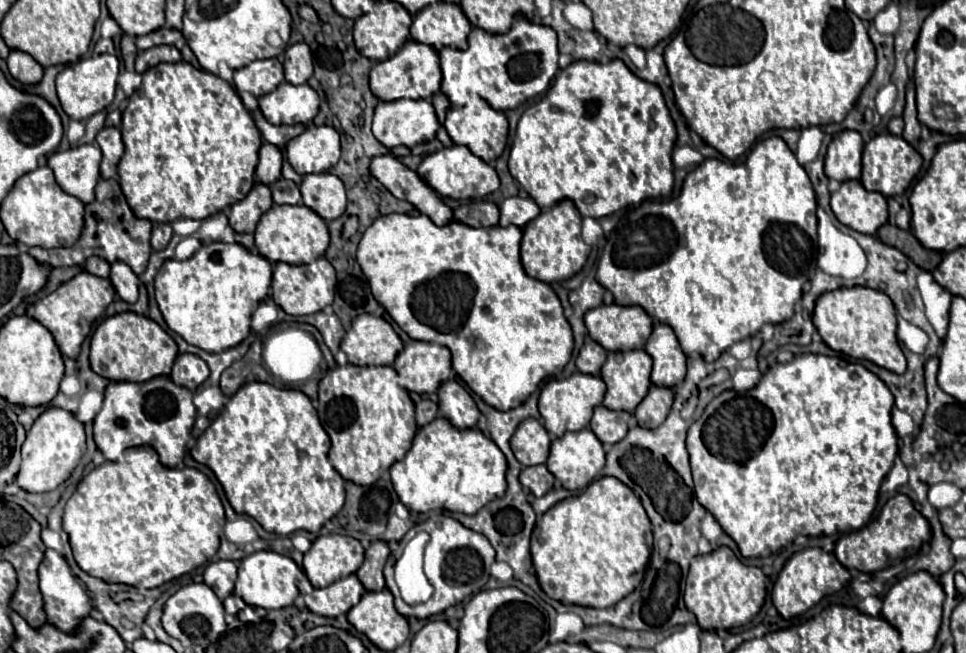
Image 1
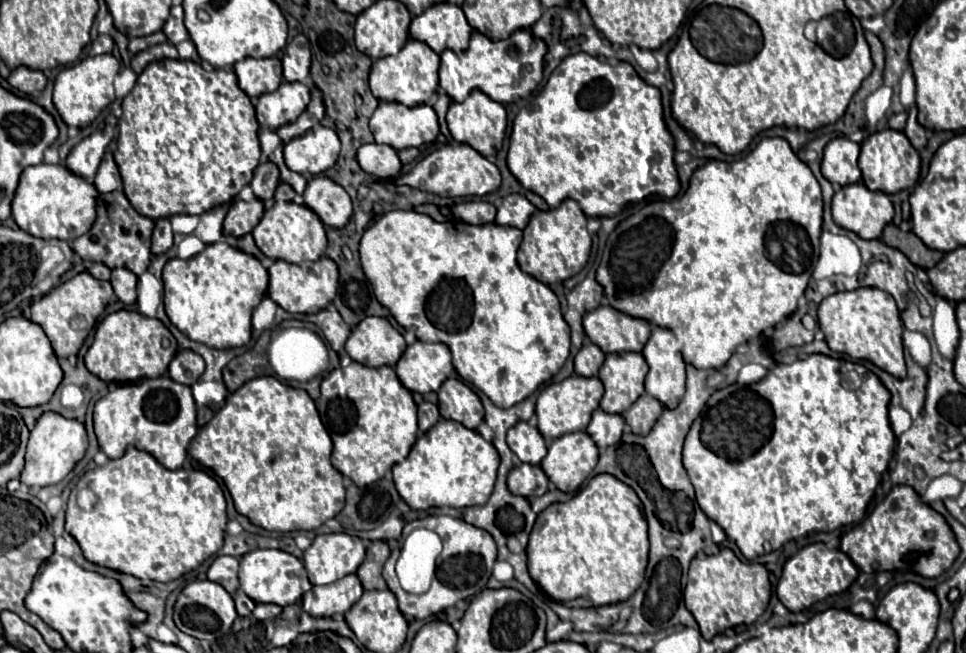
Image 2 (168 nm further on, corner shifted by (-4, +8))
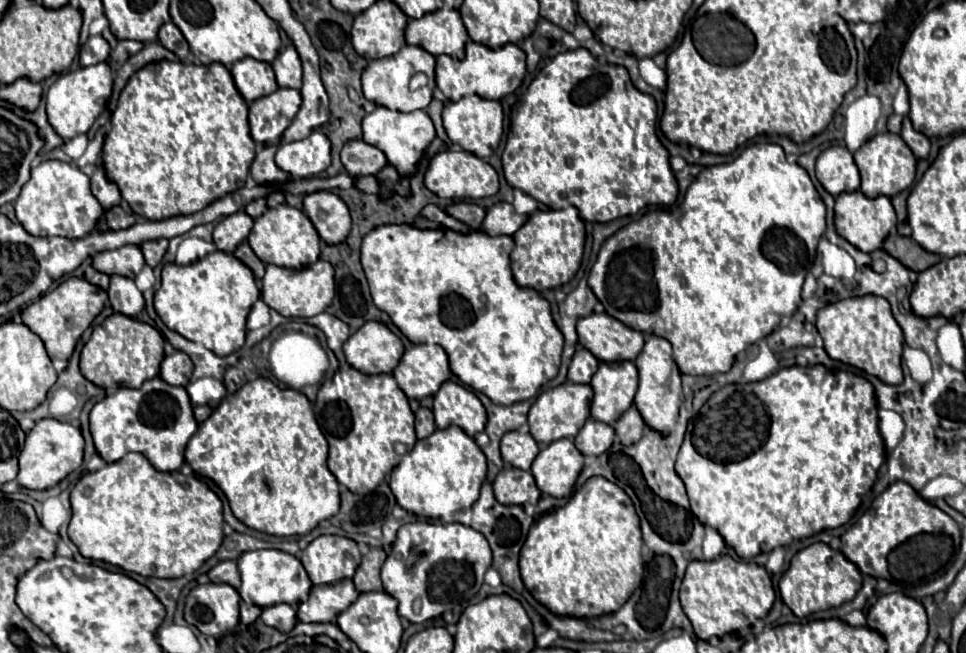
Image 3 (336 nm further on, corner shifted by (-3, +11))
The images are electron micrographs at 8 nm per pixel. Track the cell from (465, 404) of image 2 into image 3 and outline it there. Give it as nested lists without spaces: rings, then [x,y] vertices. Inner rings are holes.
[[[451,380],[441,384],[439,392],[435,394],[433,412],[437,428],[447,428],[455,424],[463,428],[469,436],[481,432],[487,422],[481,400],[471,390]]]

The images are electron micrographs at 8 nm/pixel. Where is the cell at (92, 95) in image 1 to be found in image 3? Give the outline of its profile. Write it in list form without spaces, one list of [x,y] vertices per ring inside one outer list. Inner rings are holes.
[[[107,62],[77,68],[59,76],[47,92],[47,116],[51,126],[65,140],[87,132],[93,126],[95,118],[107,108],[111,88],[113,88],[113,74]]]

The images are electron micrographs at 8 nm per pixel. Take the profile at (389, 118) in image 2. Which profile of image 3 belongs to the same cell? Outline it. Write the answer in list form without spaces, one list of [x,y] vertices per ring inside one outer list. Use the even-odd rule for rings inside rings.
[[[377,106],[371,114],[363,118],[363,140],[377,146],[379,150],[385,152],[387,162],[393,164],[399,174],[413,174],[417,160],[425,152],[425,148],[431,144],[435,138],[435,126],[425,110],[415,110],[415,112],[395,112],[385,106]]]

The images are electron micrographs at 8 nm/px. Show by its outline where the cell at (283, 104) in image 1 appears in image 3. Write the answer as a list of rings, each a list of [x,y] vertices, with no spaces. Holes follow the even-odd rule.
[[[279,88],[269,96],[253,100],[249,106],[249,130],[253,140],[277,146],[299,106],[301,92],[295,88]]]

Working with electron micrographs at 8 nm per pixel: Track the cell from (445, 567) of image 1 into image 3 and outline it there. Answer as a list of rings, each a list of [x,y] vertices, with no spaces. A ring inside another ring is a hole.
[[[417,520],[399,528],[391,554],[381,568],[381,580],[385,592],[399,602],[399,616],[407,618],[409,622],[425,622],[441,616],[457,604],[467,606],[483,586],[483,576],[491,564],[493,554],[481,532],[457,522],[443,524]],[[411,544],[417,544],[421,550],[421,560],[411,572],[405,572],[405,558]]]

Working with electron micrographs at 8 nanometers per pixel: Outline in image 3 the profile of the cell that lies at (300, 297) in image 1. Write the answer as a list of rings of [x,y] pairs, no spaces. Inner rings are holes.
[[[317,260],[315,264],[303,270],[291,270],[281,266],[267,266],[265,276],[261,278],[261,300],[287,318],[309,318],[323,312],[336,295],[335,270],[329,262]]]

